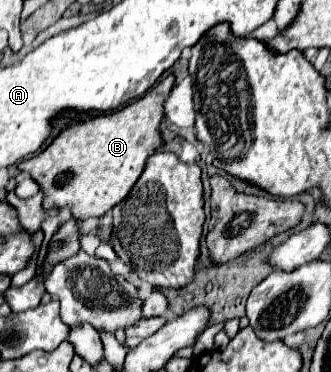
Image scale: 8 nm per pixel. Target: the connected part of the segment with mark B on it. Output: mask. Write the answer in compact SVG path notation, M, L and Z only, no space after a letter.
M169 74L157 86L153 86L145 96L133 100L125 108L115 110L113 114L101 114L101 116L89 118L85 122L71 122L69 126L65 126L65 130L61 130L53 138L53 142L43 152L35 154L29 160L19 162L19 170L29 172L33 176L33 180L45 192L45 208L71 206L73 218L85 220L89 216L99 218L105 212L109 212L115 204L125 200L125 196L131 192L133 184L139 180L139 176L147 164L147 158L153 152L157 152L159 148L163 148L163 144L165 144L165 140L161 136L161 122L165 118L163 104L169 98L173 86L175 86L175 74Z

